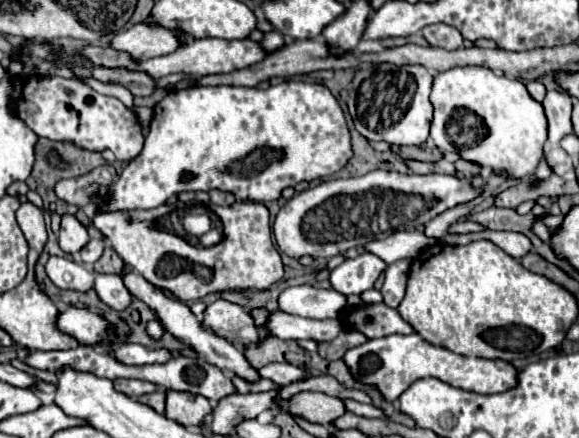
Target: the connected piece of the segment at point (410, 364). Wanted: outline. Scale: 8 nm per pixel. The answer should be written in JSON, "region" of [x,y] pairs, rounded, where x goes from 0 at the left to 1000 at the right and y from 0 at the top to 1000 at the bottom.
{"region":[[[724,760],[641,774],[641,779],[634,779],[634,788],[620,788],[620,792],[599,801],[592,824],[603,833],[606,852],[620,870],[651,879],[668,916],[682,916],[713,870],[731,865],[731,861],[755,861],[755,865],[762,865],[782,884],[803,888],[803,893],[851,902],[851,897],[872,897],[872,893],[893,884],[893,856],[896,856],[896,847],[879,824],[789,811],[769,792],[734,779]]]}

